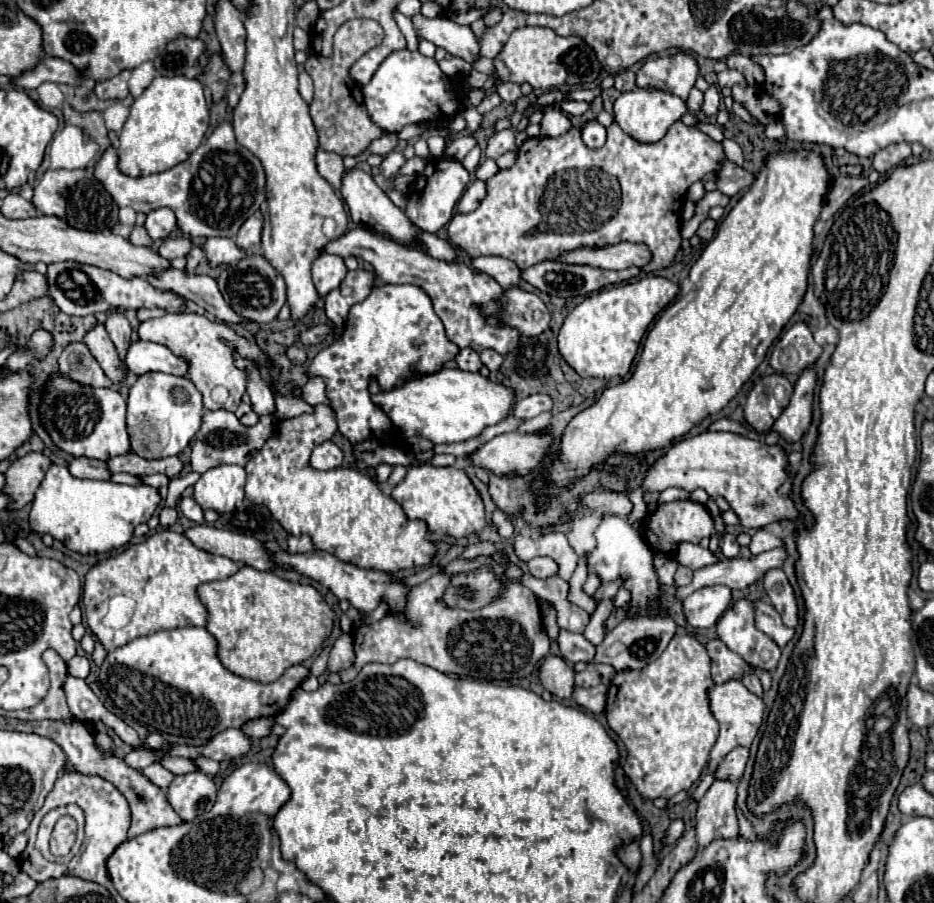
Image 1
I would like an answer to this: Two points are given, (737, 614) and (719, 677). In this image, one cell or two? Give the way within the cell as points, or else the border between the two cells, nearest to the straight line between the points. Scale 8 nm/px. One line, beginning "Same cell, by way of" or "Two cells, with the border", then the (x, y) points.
Two cells, with the border (715, 636), (720, 641), (723, 641), (730, 651), (734, 651), (734, 653), (737, 653), (750, 663), (758, 673)

